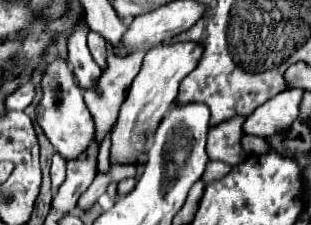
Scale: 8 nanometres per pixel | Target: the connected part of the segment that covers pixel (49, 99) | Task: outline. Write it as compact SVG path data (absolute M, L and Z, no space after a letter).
M57 56L51 62L47 62L45 68L47 70L43 72L43 80L41 80L43 98L37 106L37 122L43 128L49 142L55 146L55 150L65 160L71 160L77 158L91 144L91 138L95 134L95 124L89 114L89 108L83 102L83 90L75 82L75 74L69 62Z

